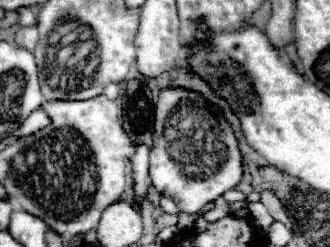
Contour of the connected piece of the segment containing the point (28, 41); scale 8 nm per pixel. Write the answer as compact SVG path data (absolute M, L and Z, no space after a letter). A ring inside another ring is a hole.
M20 26L16 32L16 44L28 50L34 50L38 42L38 28L36 26Z

